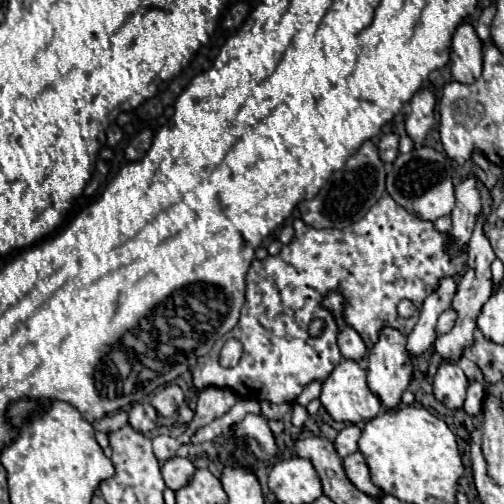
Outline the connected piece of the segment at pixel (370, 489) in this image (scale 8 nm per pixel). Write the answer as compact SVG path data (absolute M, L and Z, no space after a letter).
M358 451L358 453L352 453L344 459L344 471L348 475L348 479L360 489L364 491L366 495L372 495L376 501L380 501L380 495L382 491L370 481L370 475L368 475L368 465L366 465L366 459L364 455Z

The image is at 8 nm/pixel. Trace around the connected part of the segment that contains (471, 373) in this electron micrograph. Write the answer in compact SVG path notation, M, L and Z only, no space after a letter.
M462 357L458 365L460 365L462 369L464 369L464 373L466 373L466 377L468 377L468 379L476 379L476 381L484 381L484 375L482 375L482 371L480 371L480 367L478 367L476 363L472 363L472 361L468 361L466 357Z

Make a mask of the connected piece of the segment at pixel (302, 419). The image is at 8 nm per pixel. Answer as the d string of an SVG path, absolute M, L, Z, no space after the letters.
M294 402L292 404L292 412L292 424L296 427L302 428L309 416L306 411L306 407L298 405L298 403Z

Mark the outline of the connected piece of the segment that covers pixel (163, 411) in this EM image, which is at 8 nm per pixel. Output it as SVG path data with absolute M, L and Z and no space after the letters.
M164 385L154 393L150 403L156 407L156 411L162 417L172 417L182 401L184 401L184 393L178 385Z

